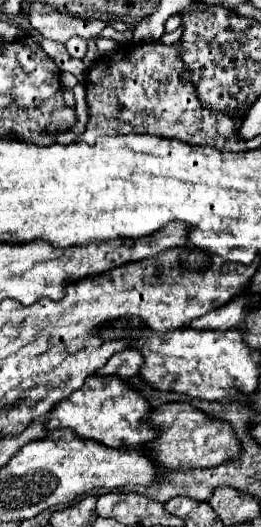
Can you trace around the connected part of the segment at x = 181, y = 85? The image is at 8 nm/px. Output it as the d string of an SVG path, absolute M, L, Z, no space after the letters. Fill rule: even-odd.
M181 42L161 44L123 44L113 54L101 56L89 70L85 80L85 100L89 120L79 140L95 142L95 136L105 134L155 134L163 138L177 138L187 144L215 146L219 150L243 150L239 126L243 114L227 114L207 110L199 104L195 84L185 78Z

